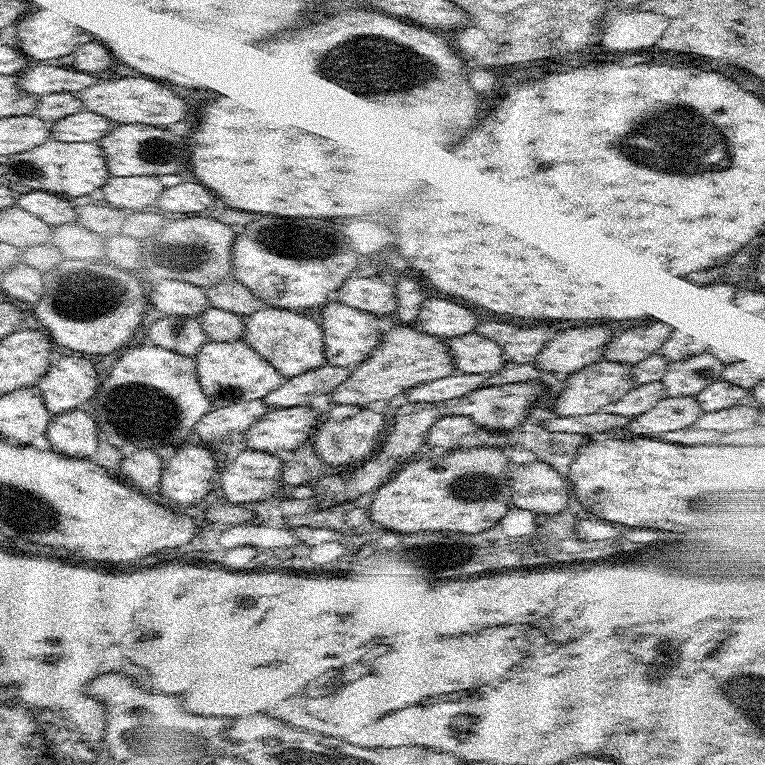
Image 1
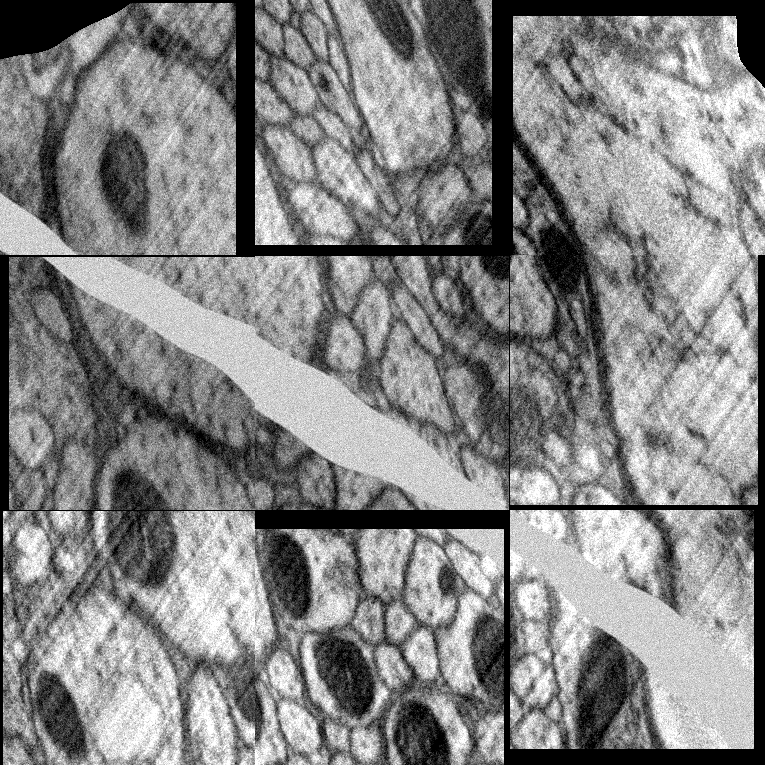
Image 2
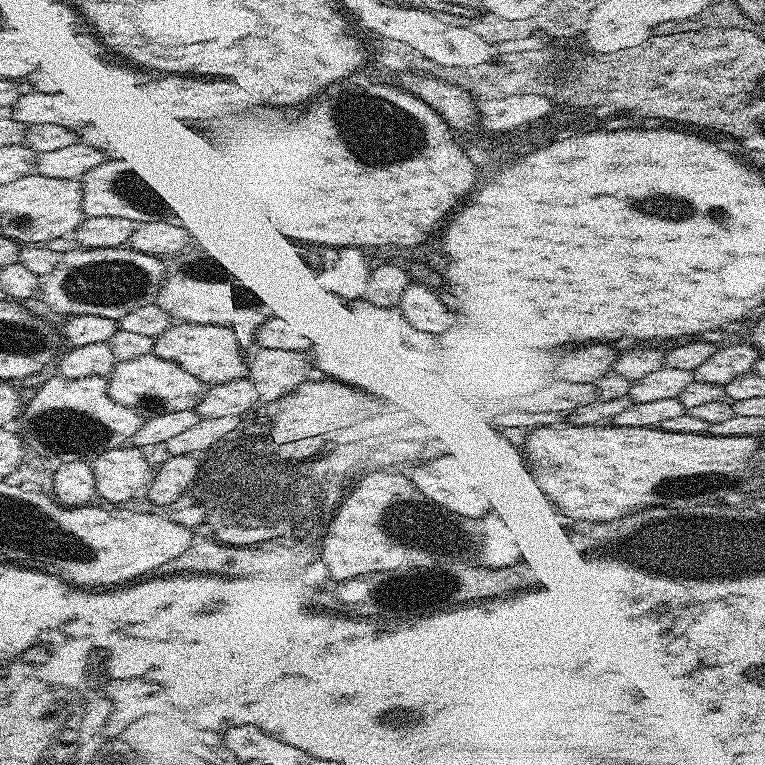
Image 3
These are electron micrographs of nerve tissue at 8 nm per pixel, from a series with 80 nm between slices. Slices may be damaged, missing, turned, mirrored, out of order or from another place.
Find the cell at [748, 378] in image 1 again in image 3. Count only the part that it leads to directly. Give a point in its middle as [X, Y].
[722, 367]

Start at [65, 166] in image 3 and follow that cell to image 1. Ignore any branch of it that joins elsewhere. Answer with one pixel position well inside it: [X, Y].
[88, 128]

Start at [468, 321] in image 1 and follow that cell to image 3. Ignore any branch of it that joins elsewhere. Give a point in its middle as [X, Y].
[420, 308]

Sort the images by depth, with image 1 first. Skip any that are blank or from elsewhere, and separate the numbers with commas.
1, 2, 3

